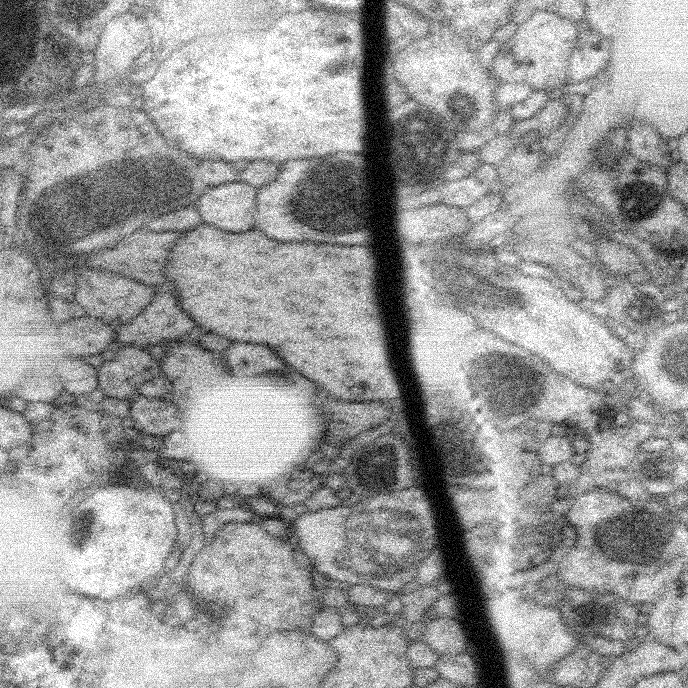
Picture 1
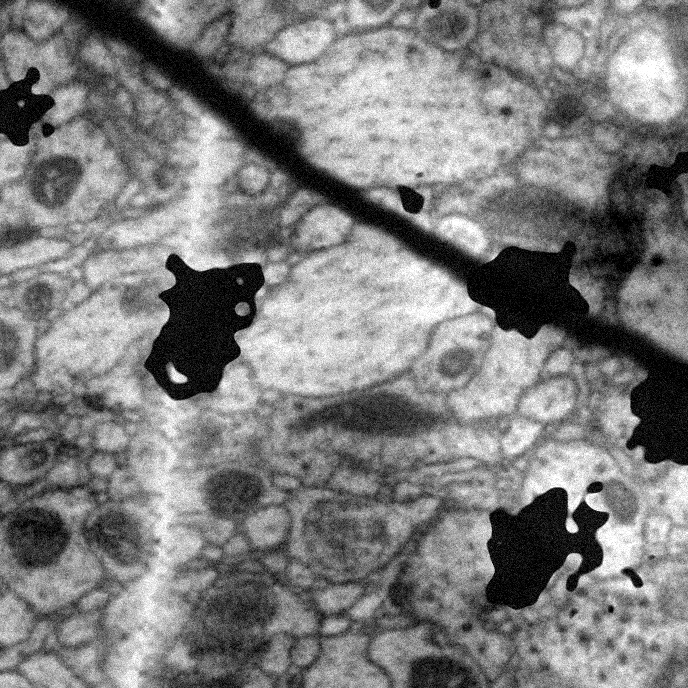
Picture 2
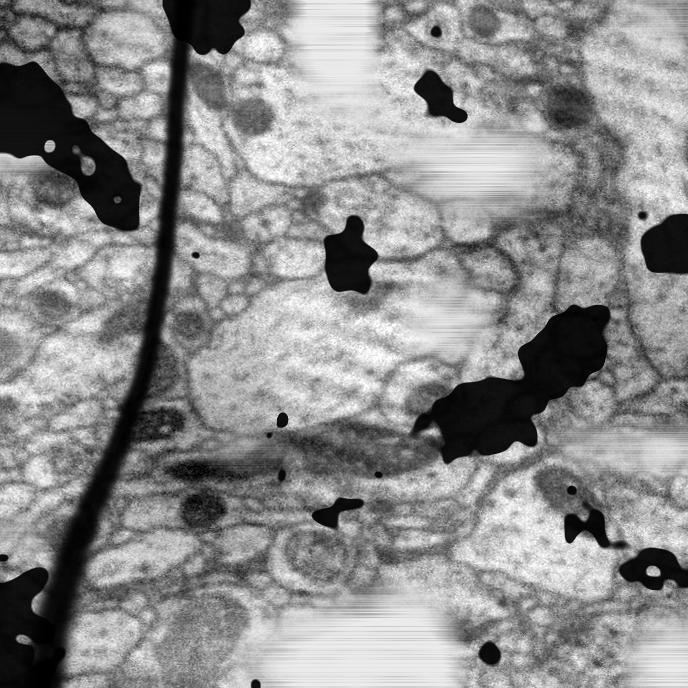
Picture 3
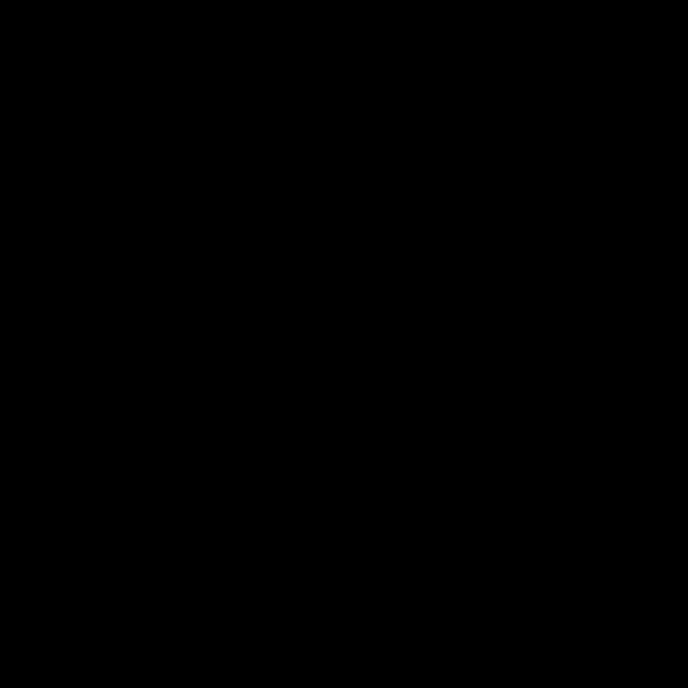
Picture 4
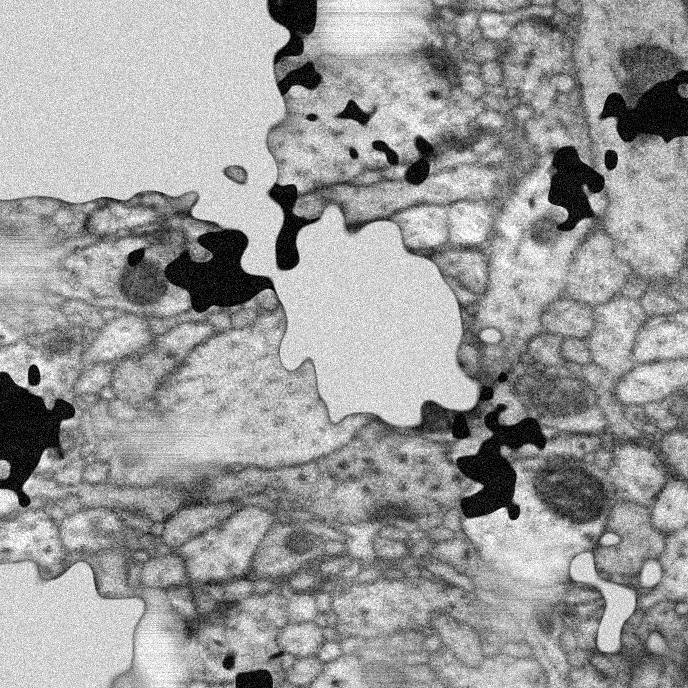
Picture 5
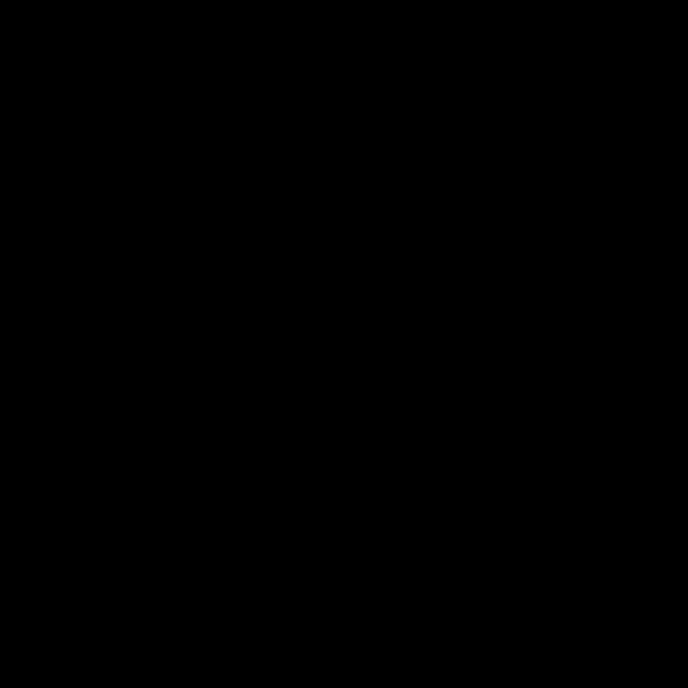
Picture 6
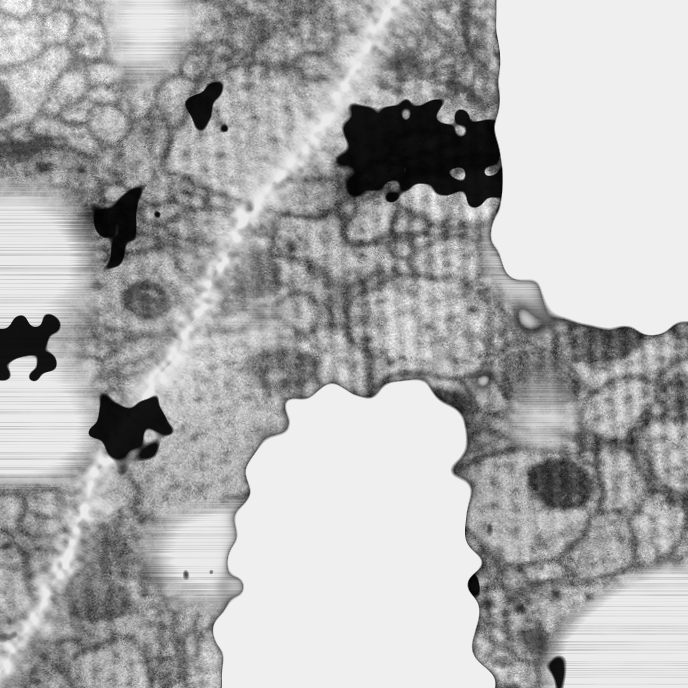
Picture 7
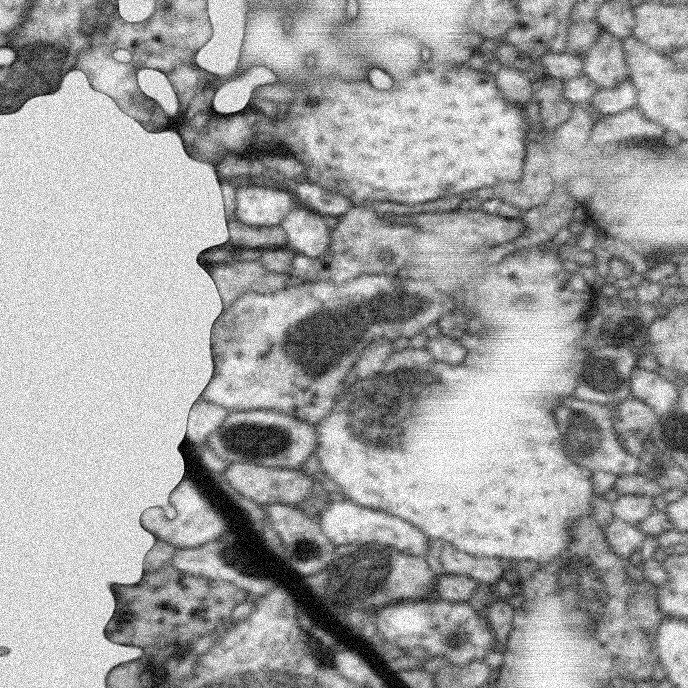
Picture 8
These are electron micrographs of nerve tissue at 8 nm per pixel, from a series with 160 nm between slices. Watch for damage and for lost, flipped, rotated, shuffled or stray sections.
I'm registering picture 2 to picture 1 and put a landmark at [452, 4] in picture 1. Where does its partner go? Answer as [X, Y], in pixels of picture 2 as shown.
[187, 8]

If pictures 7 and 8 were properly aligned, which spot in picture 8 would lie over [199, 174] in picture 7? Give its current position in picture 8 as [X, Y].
[474, 173]

